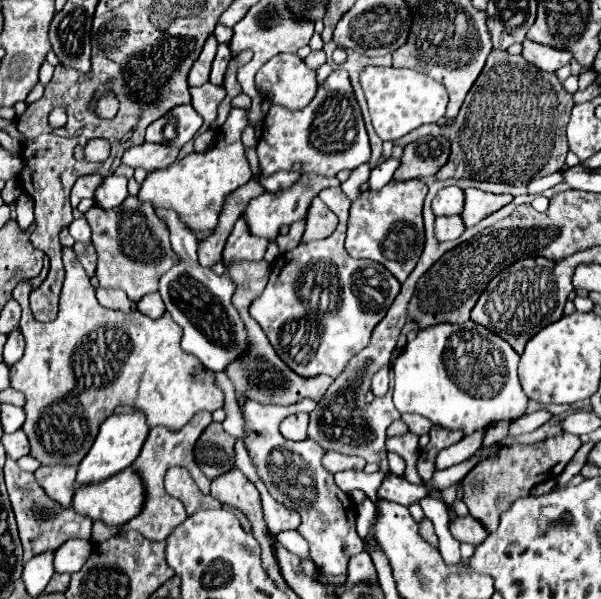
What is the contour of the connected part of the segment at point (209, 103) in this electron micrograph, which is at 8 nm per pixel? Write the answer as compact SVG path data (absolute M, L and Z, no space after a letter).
M206 82L198 88L192 88L190 94L192 94L194 110L202 116L206 126L212 126L216 122L216 116L218 116L218 106L226 96L224 86L216 86L212 82Z

